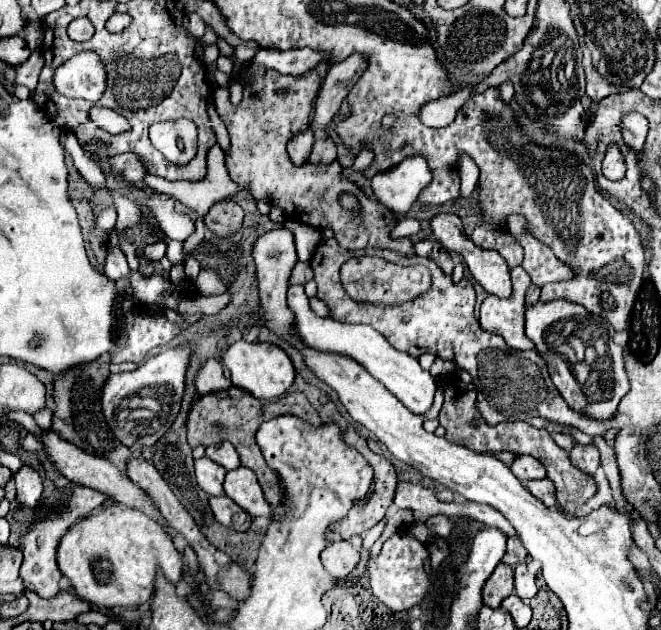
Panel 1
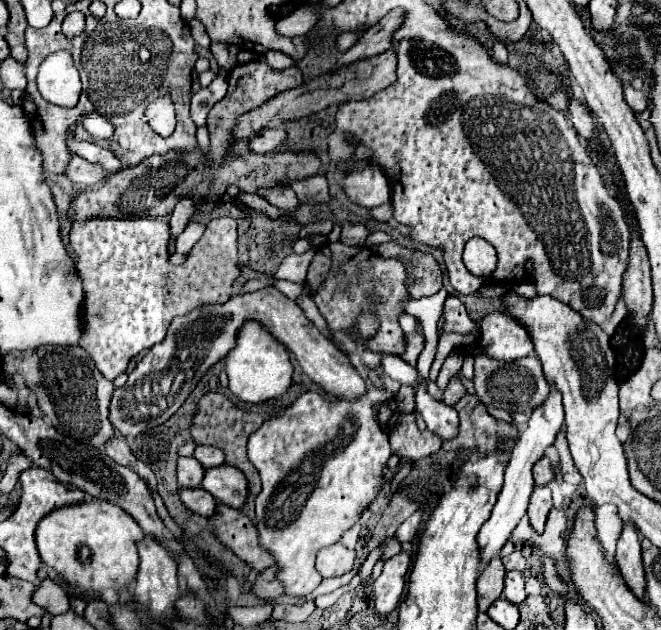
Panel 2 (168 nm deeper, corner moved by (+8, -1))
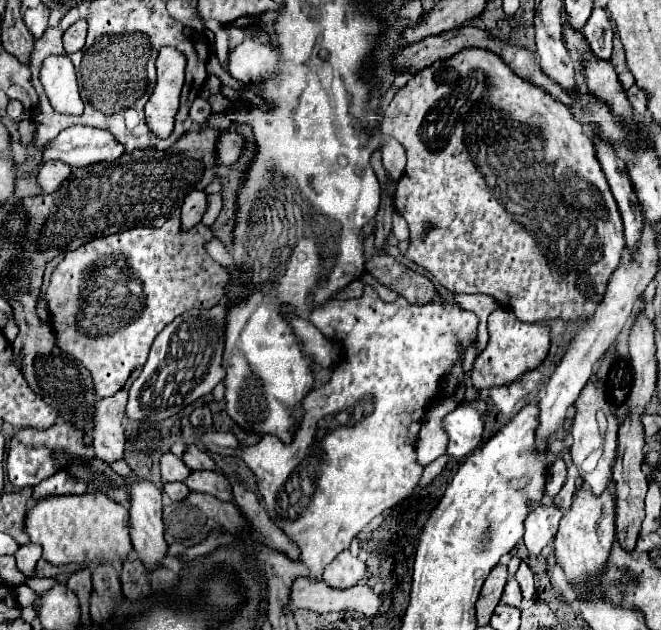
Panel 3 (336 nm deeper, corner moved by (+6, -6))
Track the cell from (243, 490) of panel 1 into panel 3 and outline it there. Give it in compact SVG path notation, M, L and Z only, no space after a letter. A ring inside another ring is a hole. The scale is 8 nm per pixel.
M192 471L190 477L186 477L186 487L190 491L210 493L222 501L230 501L230 483L228 479L218 471Z

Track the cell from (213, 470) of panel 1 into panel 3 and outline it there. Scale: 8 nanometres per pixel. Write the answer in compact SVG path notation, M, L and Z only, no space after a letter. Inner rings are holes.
M168 451L162 455L160 475L162 475L162 481L184 481L190 475L190 469L182 463L180 457Z

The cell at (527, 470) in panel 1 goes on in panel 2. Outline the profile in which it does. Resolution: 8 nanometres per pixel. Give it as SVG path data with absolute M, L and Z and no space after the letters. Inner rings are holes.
M544 456L544 458L540 458L540 460L534 464L532 472L534 472L534 482L536 482L538 486L548 484L548 482L554 478L554 470L552 470L550 460L548 460L546 456Z

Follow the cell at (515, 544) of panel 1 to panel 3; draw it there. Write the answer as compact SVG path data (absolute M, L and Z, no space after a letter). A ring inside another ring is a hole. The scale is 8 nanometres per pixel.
M522 563L514 577L520 581L520 589L522 589L524 599L532 599L534 593L536 593L536 587L534 587L534 575L532 575L530 567L526 563Z

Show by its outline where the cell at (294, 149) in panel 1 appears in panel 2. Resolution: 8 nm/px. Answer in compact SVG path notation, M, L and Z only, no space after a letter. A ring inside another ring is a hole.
M274 128L274 130L266 130L266 132L260 132L252 142L250 142L250 148L252 152L274 152L276 148L280 148L282 142L286 142L288 138L288 130L286 128Z

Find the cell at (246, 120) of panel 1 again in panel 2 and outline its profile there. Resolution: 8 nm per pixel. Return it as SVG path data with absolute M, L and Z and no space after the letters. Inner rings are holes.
M252 60L252 62L246 62L246 64L238 64L230 72L228 82L230 82L230 88L228 88L226 96L210 110L208 122L206 122L208 132L210 132L210 158L212 158L214 164L222 164L226 160L228 148L232 146L230 140L232 140L232 132L236 128L238 116L244 114L244 112L250 112L252 108L258 108L260 104L264 104L268 98L272 98L278 92L300 86L302 84L302 70L298 66L292 66L292 68L286 68L282 72L274 72L264 62Z

